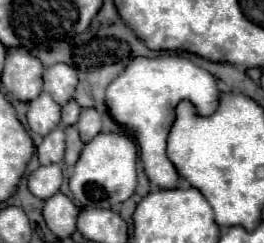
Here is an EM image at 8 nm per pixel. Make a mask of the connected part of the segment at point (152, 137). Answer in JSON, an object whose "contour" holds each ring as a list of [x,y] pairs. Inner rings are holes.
{"contour":[[[183,56],[133,58],[125,72],[107,86],[107,108],[115,122],[135,138],[149,180],[159,188],[177,188],[181,176],[165,154],[167,136],[175,122],[175,108],[181,100],[189,100],[199,116],[211,116],[219,106],[219,96],[217,78]]]}

